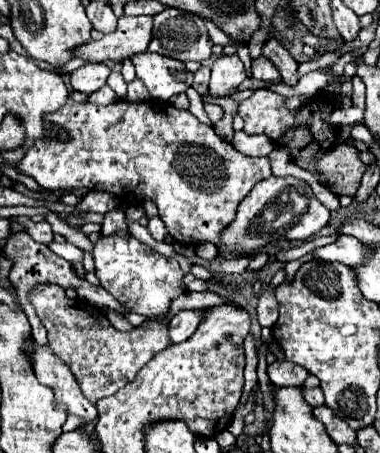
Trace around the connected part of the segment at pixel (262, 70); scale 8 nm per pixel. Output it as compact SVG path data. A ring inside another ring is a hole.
M259 56L257 60L251 62L251 70L253 70L253 78L257 80L263 80L263 82L281 82L281 74L279 70L265 58L265 56Z

